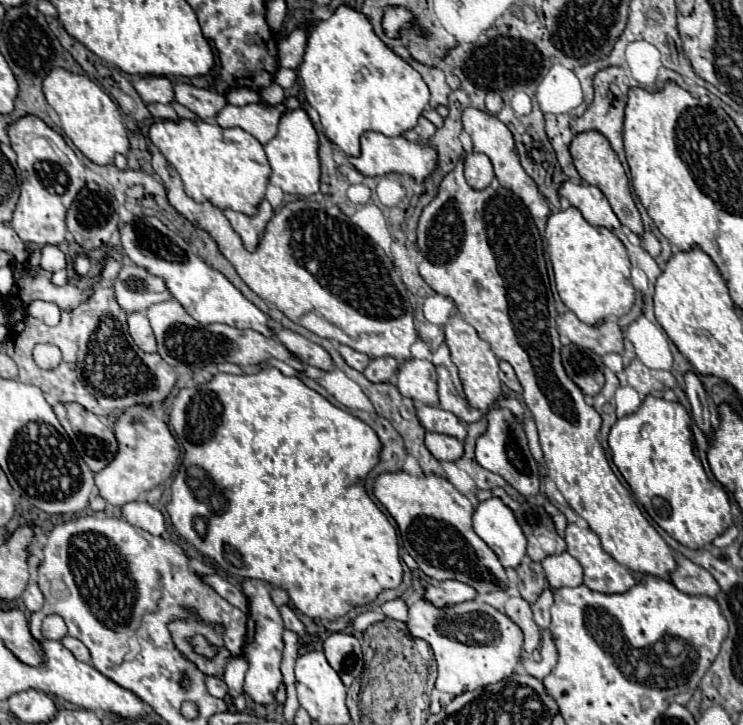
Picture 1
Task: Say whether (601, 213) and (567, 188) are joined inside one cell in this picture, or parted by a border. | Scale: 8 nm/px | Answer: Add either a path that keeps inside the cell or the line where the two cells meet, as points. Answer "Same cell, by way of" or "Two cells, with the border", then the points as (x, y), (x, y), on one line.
Same cell, by way of (596, 208)

